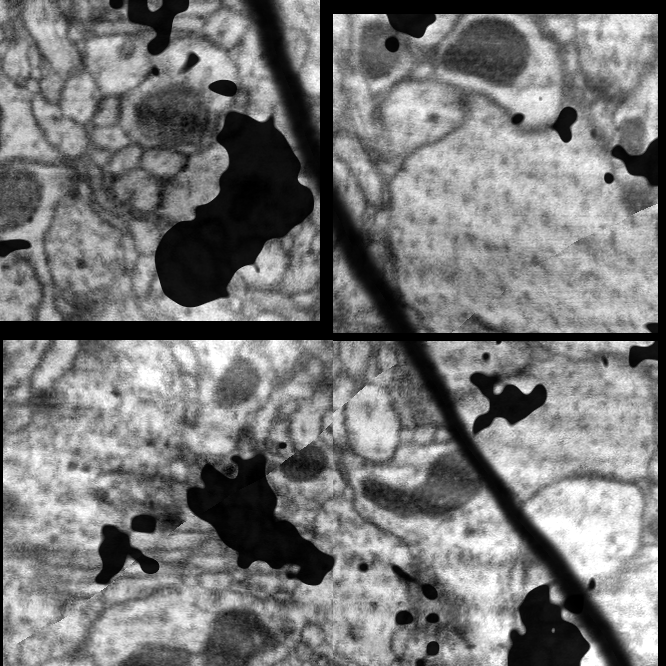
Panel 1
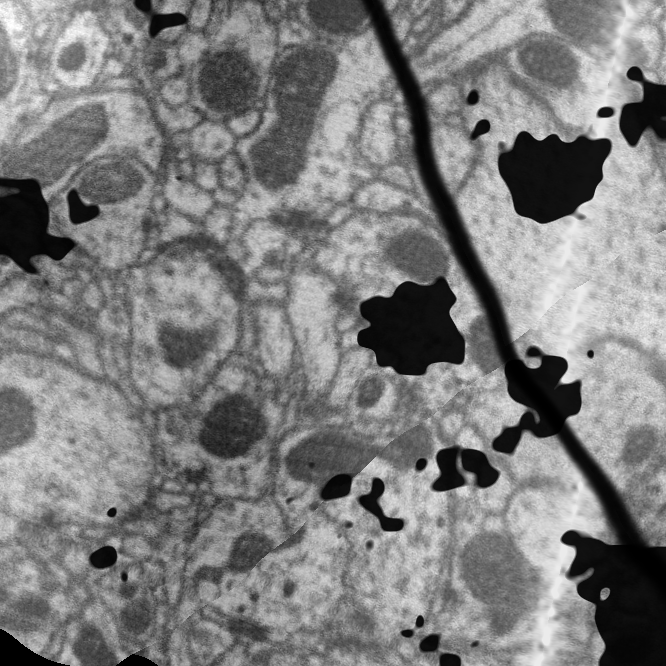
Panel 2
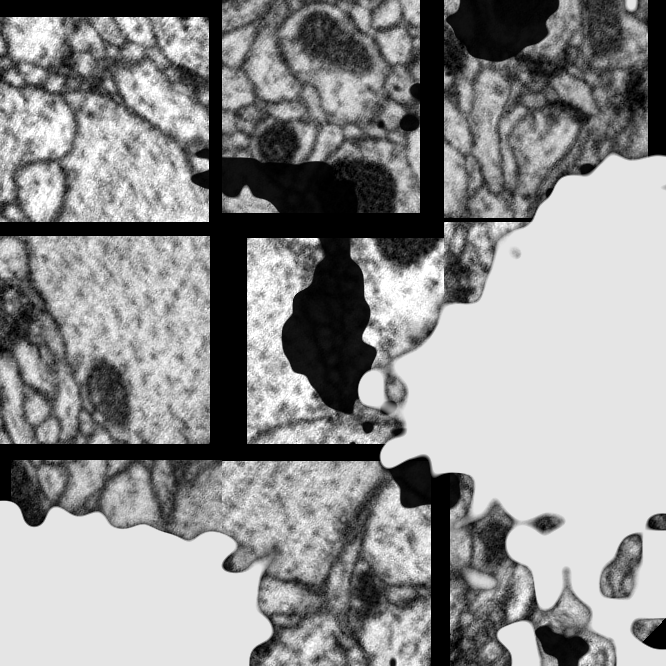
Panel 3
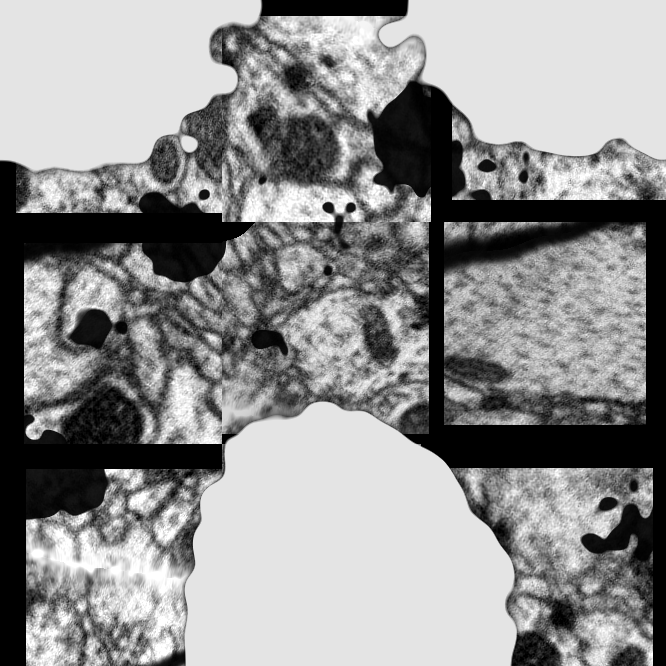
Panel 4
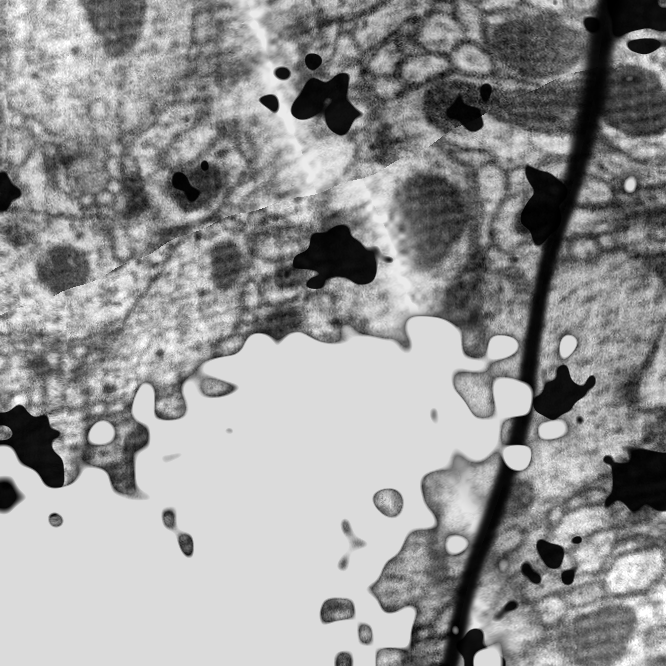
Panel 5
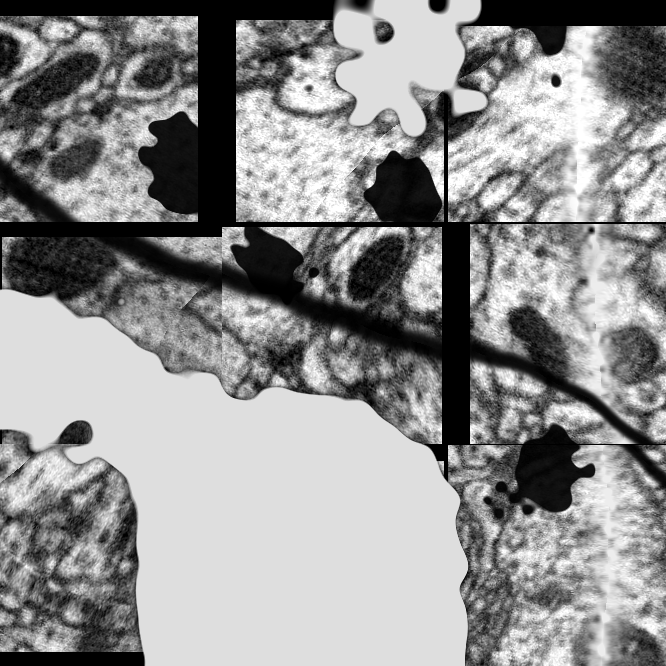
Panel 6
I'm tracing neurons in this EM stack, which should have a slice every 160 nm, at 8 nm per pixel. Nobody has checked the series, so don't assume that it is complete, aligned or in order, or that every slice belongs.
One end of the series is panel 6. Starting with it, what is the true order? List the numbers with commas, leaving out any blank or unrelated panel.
6, 1, 4, 2, 5, 3

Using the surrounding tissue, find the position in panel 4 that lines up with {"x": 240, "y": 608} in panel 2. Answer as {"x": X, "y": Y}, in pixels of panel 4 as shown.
{"x": 321, "y": 304}

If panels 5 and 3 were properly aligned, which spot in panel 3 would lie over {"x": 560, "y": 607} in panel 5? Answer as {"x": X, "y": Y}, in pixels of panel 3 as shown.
{"x": 36, "y": 480}

